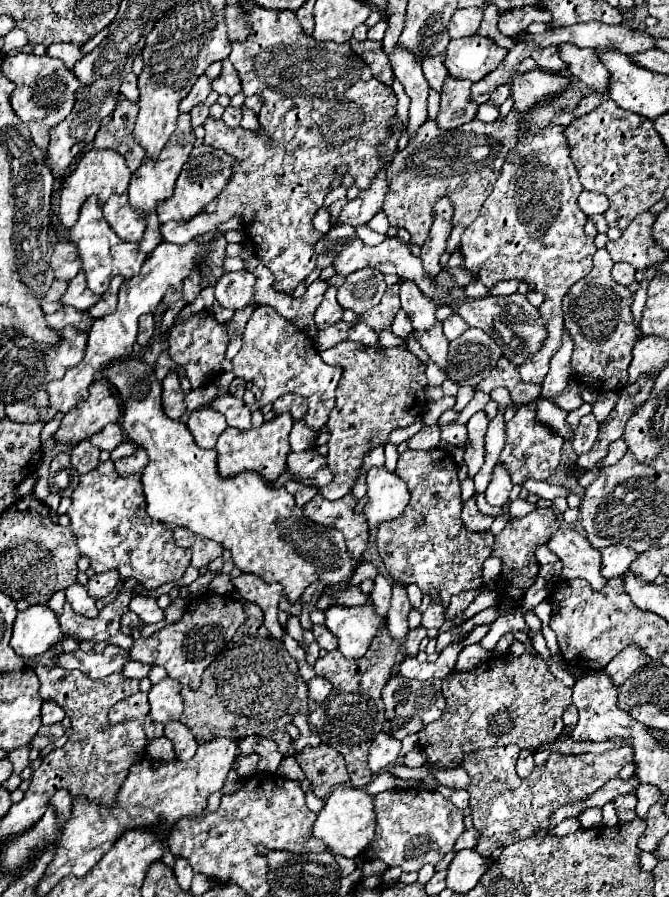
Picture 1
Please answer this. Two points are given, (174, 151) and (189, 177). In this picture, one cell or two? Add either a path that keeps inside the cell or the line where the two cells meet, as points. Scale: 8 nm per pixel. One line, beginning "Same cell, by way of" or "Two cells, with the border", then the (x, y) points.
Two cells, with the border (156, 214), (158, 206), (175, 194), (178, 176), (182, 171), (183, 165), (189, 160), (190, 152), (192, 152), (193, 148)

